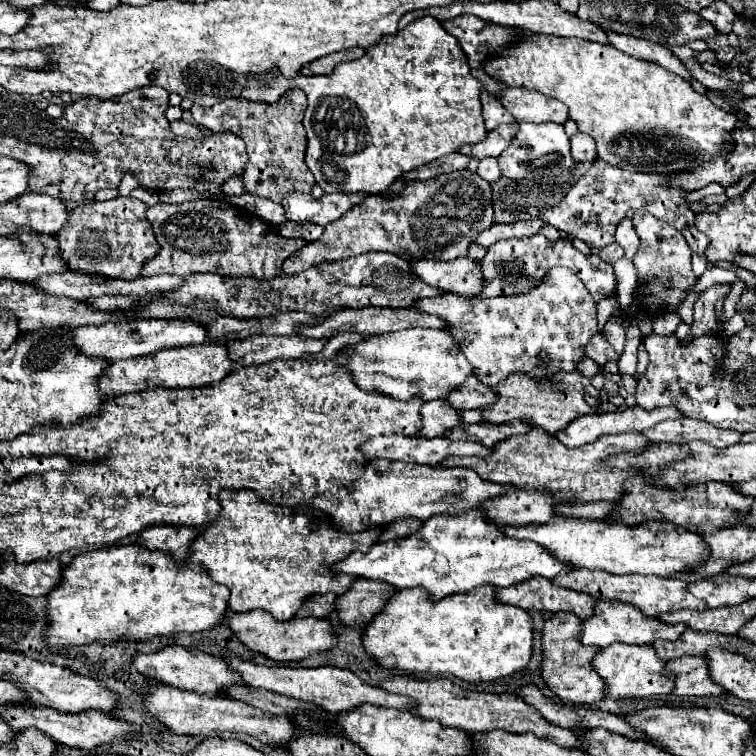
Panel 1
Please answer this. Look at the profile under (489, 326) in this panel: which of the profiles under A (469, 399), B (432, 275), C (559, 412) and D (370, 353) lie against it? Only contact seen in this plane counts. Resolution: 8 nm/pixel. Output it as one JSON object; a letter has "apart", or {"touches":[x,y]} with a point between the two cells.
{"A":{"touches":[482,381]},"B":{"touches":[459,294]},"C":{"touches":[517,372]},"D":{"touches":[460,349]}}

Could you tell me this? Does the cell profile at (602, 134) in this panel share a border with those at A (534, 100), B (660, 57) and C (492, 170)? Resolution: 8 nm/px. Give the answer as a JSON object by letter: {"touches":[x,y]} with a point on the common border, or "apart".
{"A":{"touches":[528,89]},"B":{"touches":[648,61]},"C":"apart"}

